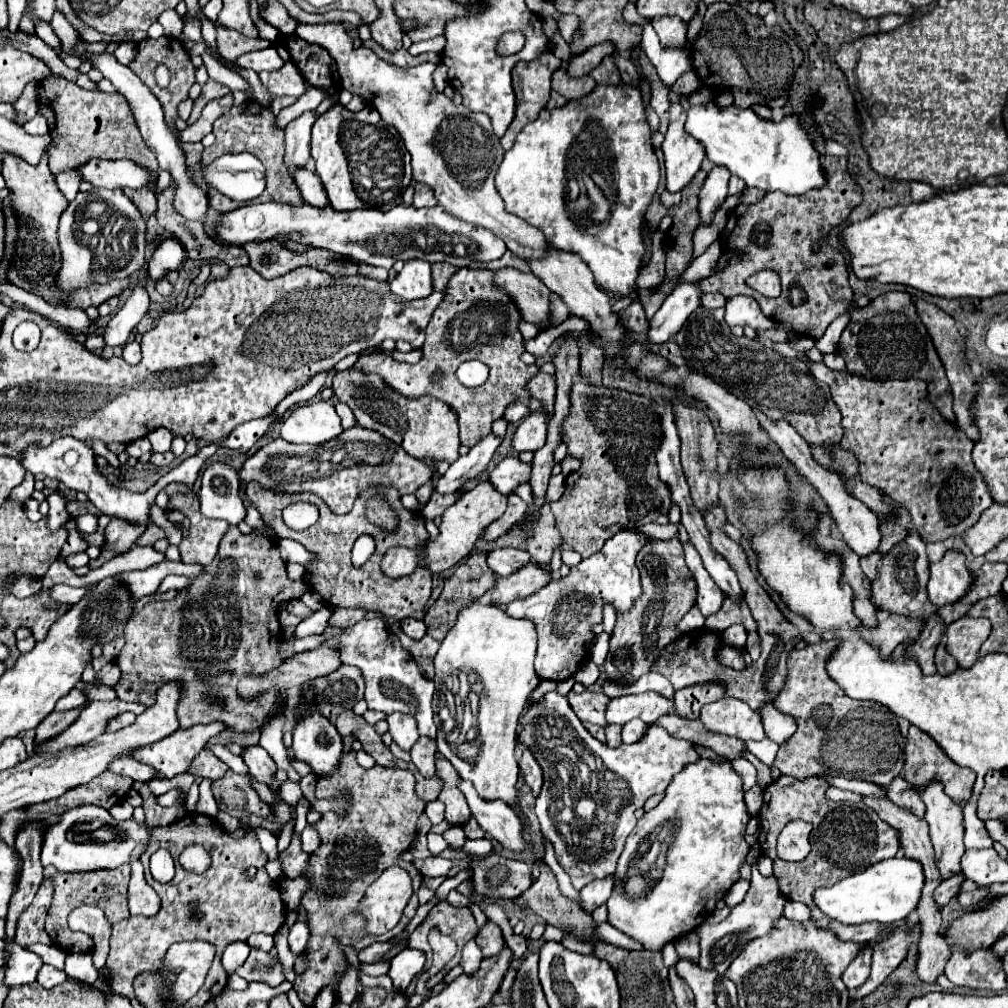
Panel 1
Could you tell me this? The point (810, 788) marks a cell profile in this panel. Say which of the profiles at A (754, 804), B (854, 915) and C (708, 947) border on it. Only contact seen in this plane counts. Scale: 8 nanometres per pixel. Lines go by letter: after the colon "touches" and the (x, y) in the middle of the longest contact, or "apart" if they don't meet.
A: touches (761, 802)
B: touches (842, 879)
C: touches (779, 887)

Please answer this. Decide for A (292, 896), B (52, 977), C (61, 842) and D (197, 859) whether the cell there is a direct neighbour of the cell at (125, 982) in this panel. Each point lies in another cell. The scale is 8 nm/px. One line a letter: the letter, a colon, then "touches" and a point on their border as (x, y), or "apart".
A: touches (280, 897)
B: apart
C: touches (146, 844)
D: touches (205, 850)

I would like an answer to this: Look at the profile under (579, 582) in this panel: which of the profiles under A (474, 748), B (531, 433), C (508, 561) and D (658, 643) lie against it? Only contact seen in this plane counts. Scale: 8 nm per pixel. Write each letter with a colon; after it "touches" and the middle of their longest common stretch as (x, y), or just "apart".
A: touches (536, 637)
B: apart
C: apart
D: touches (639, 579)

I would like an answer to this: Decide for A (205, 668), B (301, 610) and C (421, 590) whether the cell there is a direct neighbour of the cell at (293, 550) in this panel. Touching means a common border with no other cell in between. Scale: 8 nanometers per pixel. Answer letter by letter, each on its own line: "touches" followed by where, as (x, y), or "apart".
A: touches (279, 553)
B: apart
C: touches (302, 545)

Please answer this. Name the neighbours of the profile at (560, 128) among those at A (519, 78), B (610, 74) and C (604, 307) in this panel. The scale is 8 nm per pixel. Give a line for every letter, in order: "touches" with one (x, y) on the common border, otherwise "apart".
A: touches (523, 127)
B: touches (609, 84)
C: touches (583, 262)

